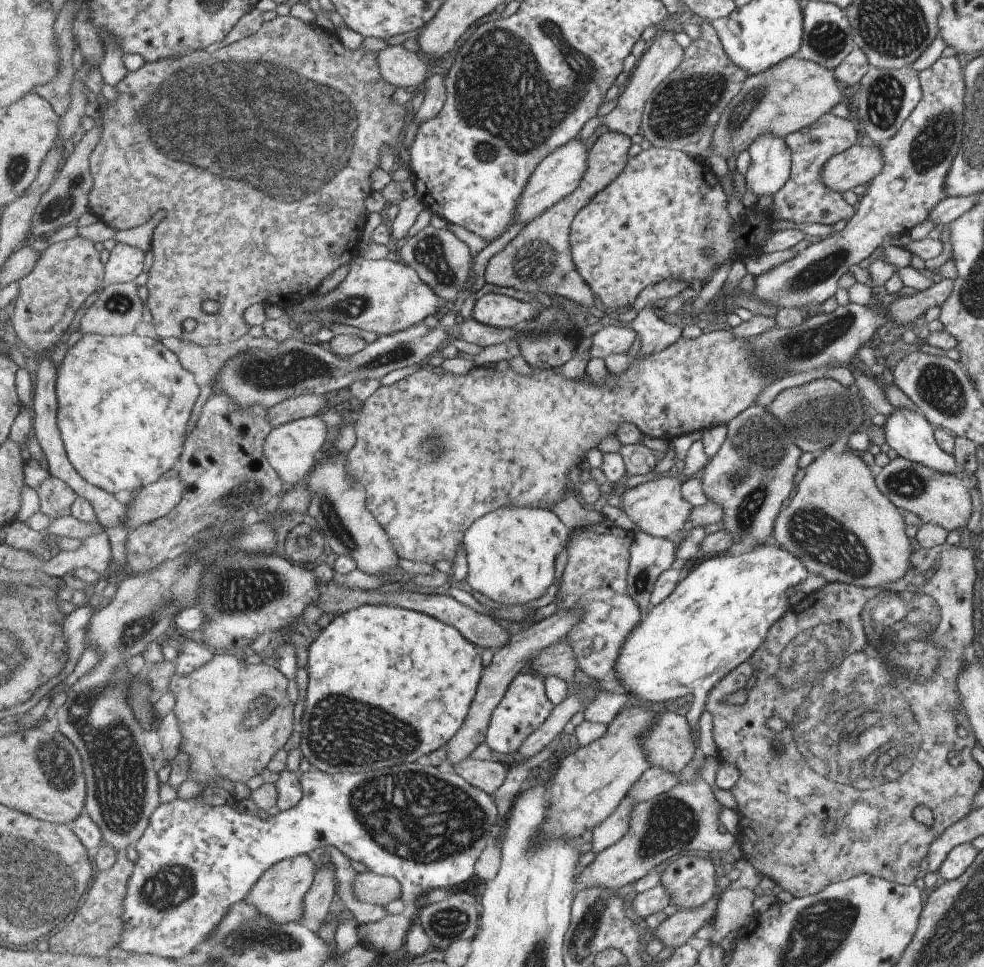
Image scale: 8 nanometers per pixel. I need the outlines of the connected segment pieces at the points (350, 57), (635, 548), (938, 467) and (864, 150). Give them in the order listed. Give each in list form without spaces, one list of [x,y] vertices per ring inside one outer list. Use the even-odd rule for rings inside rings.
[[[290,15],[265,21],[257,34],[238,43],[187,52],[157,64],[144,64],[119,84],[117,100],[109,101],[108,107],[99,112],[102,133],[91,158],[94,185],[90,211],[116,230],[143,226],[153,216],[165,212],[165,217],[154,228],[151,237],[154,261],[145,285],[148,289],[149,317],[159,339],[173,336],[187,342],[193,340],[199,346],[216,345],[226,349],[231,342],[249,332],[250,325],[245,322],[243,314],[250,306],[277,304],[287,308],[301,305],[305,296],[316,292],[321,280],[358,257],[362,230],[368,215],[365,212],[365,200],[373,192],[369,180],[371,172],[381,164],[379,152],[383,144],[387,144],[391,152],[396,154],[410,119],[408,105],[395,106],[391,102],[395,87],[380,73],[377,53],[362,48],[358,51],[348,50],[337,35]],[[213,300],[220,304],[217,312],[209,312],[209,304],[213,304]],[[189,318],[196,322],[192,331],[181,326]]]
[[[638,531],[631,535],[632,541],[629,544],[628,550],[627,570],[629,571],[629,575],[626,577],[627,587],[629,588],[630,596],[639,605],[641,614],[645,614],[649,609],[648,600],[654,587],[654,582],[663,571],[666,571],[671,566],[671,562],[675,560],[677,545],[667,540],[667,538],[654,537],[643,531]]]
[[[894,409],[891,417],[886,418],[881,433],[885,435],[886,442],[897,452],[899,457],[903,457],[908,461],[919,463],[931,470],[946,475],[961,476],[955,467],[956,460],[946,452],[943,452],[934,439],[934,432],[931,425],[926,421],[925,416],[921,413],[908,411],[905,409]]]
[[[857,143],[851,148],[833,155],[820,170],[820,179],[824,188],[838,193],[853,190],[857,185],[866,185],[881,170],[882,160],[879,145],[862,146]]]

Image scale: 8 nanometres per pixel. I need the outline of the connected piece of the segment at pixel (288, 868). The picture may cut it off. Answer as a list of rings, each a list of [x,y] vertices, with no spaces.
[[[307,854],[281,861],[261,875],[256,886],[249,893],[248,901],[253,903],[262,915],[274,923],[301,920],[304,917],[304,907],[302,906],[304,896],[311,890],[317,873],[317,864]]]

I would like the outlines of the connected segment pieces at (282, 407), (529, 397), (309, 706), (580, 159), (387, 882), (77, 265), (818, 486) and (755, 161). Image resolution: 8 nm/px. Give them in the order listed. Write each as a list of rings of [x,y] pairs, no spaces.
[[[303,395],[272,406],[266,418],[273,427],[278,427],[305,417],[317,415],[325,409],[325,395]]]
[[[714,331],[701,333],[694,339],[679,337],[672,345],[660,350],[658,353],[649,354],[646,357],[639,357],[636,354],[629,359],[630,365],[623,374],[613,374],[608,371],[605,377],[607,384],[591,385],[584,381],[567,380],[563,374],[563,368],[553,367],[552,369],[531,368],[533,376],[521,376],[507,368],[503,373],[496,369],[487,369],[480,364],[467,374],[444,373],[443,375],[433,372],[430,367],[421,368],[419,371],[408,375],[391,385],[380,386],[369,398],[365,400],[365,406],[360,410],[360,415],[355,424],[357,444],[348,452],[348,475],[353,477],[358,483],[366,488],[367,508],[379,521],[379,524],[386,530],[391,539],[393,548],[398,552],[400,558],[409,559],[415,562],[427,562],[435,564],[439,560],[448,560],[455,563],[455,554],[459,542],[464,545],[465,533],[475,524],[481,516],[497,510],[503,506],[513,505],[523,507],[551,508],[552,504],[560,501],[572,489],[567,486],[569,482],[569,470],[577,467],[581,458],[585,458],[586,452],[596,446],[601,438],[613,435],[621,421],[636,426],[640,432],[651,438],[671,440],[675,436],[695,430],[705,431],[714,426],[728,424],[741,411],[745,410],[754,398],[765,386],[782,378],[782,371],[771,373],[767,367],[759,373],[754,372],[754,361],[748,356],[750,338],[743,340],[733,340],[730,331]]]
[[[363,605],[348,613],[335,617],[308,648],[307,670],[309,672],[308,695],[305,699],[304,714],[298,729],[300,730],[300,748],[303,756],[309,760],[312,768],[326,773],[340,774],[353,772],[371,772],[379,768],[397,766],[403,762],[415,762],[421,756],[435,752],[437,748],[448,745],[460,728],[465,725],[473,700],[476,699],[481,679],[484,676],[481,650],[460,629],[428,614],[389,605]]]
[[[571,141],[564,147],[556,150],[549,155],[535,172],[532,172],[532,178],[528,180],[527,187],[521,193],[520,203],[517,205],[514,223],[530,223],[532,220],[541,216],[547,209],[555,206],[560,200],[569,196],[583,174],[586,167],[586,154],[584,144],[577,141]]]
[[[371,872],[356,874],[352,888],[358,900],[382,907],[391,900],[401,898],[402,894],[399,879]]]
[[[75,235],[66,241],[49,244],[29,276],[21,280],[18,296],[9,309],[17,336],[35,353],[53,349],[69,332],[81,306],[93,296],[93,292],[105,288],[105,275],[106,265],[101,262],[93,240]]]
[[[831,444],[825,447],[824,450],[821,450],[821,454],[813,457],[813,461],[799,471],[797,482],[791,493],[790,503],[777,513],[773,538],[775,544],[777,544],[776,546],[792,554],[797,560],[800,560],[809,574],[823,576],[827,583],[845,583],[848,585],[857,585],[858,587],[877,587],[899,580],[900,576],[908,568],[908,560],[911,552],[909,550],[909,538],[904,531],[905,524],[903,523],[903,519],[901,519],[901,512],[896,506],[893,506],[893,503],[884,494],[881,494],[880,490],[877,490],[873,473],[872,469],[863,463],[860,449],[853,445],[845,448],[839,454],[836,454],[831,449]]]
[[[760,135],[746,150],[750,163],[744,174],[744,188],[755,198],[773,196],[790,173],[790,150],[779,137]]]

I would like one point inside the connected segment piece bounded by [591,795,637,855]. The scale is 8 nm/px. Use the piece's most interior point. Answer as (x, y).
(607, 833)

